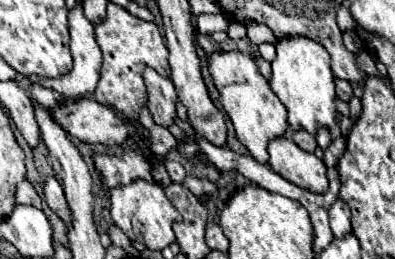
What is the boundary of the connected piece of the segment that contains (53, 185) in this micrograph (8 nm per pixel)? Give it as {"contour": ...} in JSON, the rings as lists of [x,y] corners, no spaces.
{"contour":[[[47,178],[47,182],[45,182],[45,198],[47,198],[47,204],[51,206],[51,210],[69,226],[73,216],[71,216],[71,210],[67,206],[63,188],[55,178]]]}

